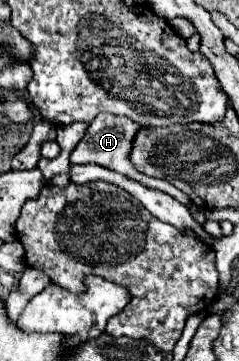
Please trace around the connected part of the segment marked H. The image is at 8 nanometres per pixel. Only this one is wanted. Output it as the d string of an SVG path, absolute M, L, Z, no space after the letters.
M100 113L94 121L92 121L92 127L86 129L86 135L84 139L74 147L72 155L70 155L70 165L80 165L80 163L98 163L98 165L104 165L108 169L114 169L118 173L124 173L136 181L144 181L144 185L152 187L152 189L158 189L158 191L164 191L168 195L172 195L174 199L178 199L182 205L190 205L190 197L186 193L182 193L180 189L176 189L172 183L168 181L162 181L162 179L152 179L152 177L146 177L144 173L138 173L128 155L130 155L130 147L132 147L132 139L134 135L140 131L140 125L134 123L132 119L128 117L118 117L118 115L110 115L110 113Z

